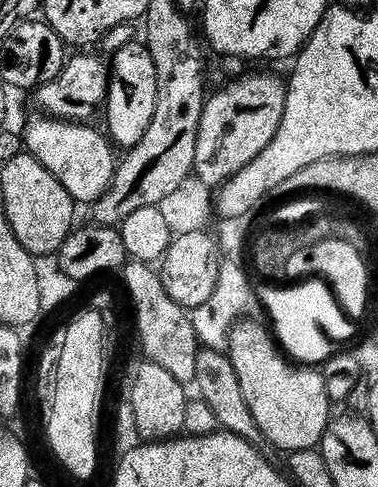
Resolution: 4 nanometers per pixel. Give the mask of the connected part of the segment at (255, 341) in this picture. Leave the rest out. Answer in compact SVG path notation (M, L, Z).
M240 321L231 331L228 356L235 366L251 416L267 441L279 452L315 450L321 444L332 418L332 404L321 370L309 371L306 368L309 366L295 365L284 354L269 326L266 328L262 323L246 322Z

